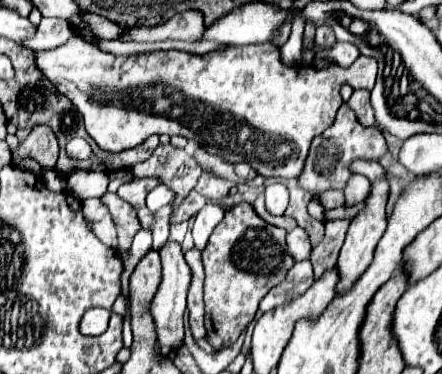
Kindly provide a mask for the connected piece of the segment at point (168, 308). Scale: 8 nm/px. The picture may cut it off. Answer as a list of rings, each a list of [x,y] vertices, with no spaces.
[[[168,241],[162,249],[160,249],[160,257],[162,257],[162,283],[158,287],[158,293],[152,301],[152,315],[156,321],[156,333],[158,333],[158,347],[168,347],[168,351],[176,353],[182,343],[184,343],[184,325],[182,325],[182,315],[186,309],[186,293],[190,287],[190,269],[184,261],[184,253],[182,247],[178,243]]]

